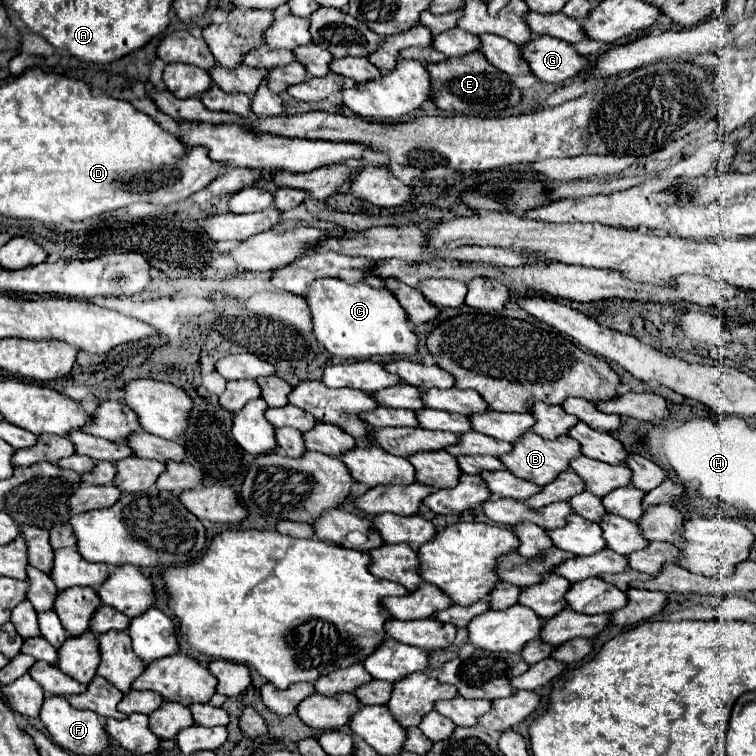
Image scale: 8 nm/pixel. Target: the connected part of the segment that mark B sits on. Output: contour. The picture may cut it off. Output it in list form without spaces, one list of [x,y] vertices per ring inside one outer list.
[[[526,432],[522,436],[522,440],[514,442],[512,452],[508,452],[504,456],[498,456],[498,458],[506,466],[506,470],[510,470],[512,474],[542,486],[542,484],[550,484],[550,480],[554,480],[554,476],[558,476],[558,472],[568,470],[568,462],[574,456],[580,456],[580,444],[574,438],[560,436],[556,440],[546,440],[546,438],[540,438],[534,432]]]

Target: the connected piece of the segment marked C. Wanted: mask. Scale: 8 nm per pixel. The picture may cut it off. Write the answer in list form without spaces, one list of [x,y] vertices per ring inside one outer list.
[[[318,278],[304,298],[310,308],[316,340],[342,360],[368,360],[372,356],[416,352],[418,340],[408,324],[406,312],[386,288],[372,288],[366,282],[346,284],[338,278]]]

